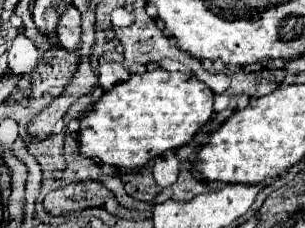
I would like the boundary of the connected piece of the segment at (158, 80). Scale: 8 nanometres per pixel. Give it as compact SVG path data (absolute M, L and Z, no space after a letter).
M156 69L156 71L142 73L142 75L132 75L128 81L118 83L112 91L106 91L106 93L100 97L100 101L94 105L94 111L90 111L84 119L80 119L80 133L78 133L80 153L82 153L84 157L96 159L96 161L106 163L106 165L112 165L112 167L120 167L120 169L128 169L128 171L132 171L132 169L142 169L142 167L148 165L148 161L160 157L162 153L174 151L174 149L178 149L178 147L182 147L182 145L188 145L188 143L192 141L192 137L194 137L194 135L206 125L206 121L214 115L212 103L214 103L214 93L212 93L212 89L210 89L206 83L202 83L202 81L200 81L196 75L192 75L192 73L170 73L170 71L164 71L164 69Z

